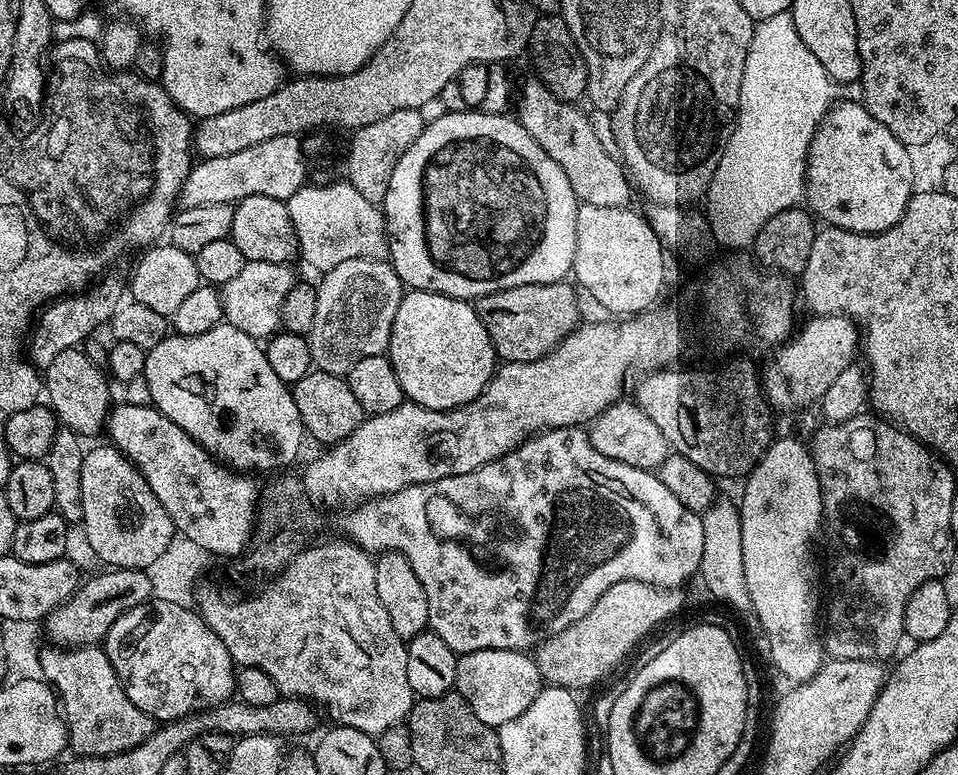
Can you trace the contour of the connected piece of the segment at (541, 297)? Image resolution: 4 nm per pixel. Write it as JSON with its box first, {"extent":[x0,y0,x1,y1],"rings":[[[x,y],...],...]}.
{"extent":[474,282,581,364],"rings":[[[561,282],[559,284],[514,286],[510,290],[498,290],[494,294],[479,296],[474,301],[478,318],[482,322],[482,326],[486,326],[486,334],[501,361],[509,364],[534,362],[557,348],[581,323],[580,308],[576,305],[577,289],[571,283],[569,284],[568,282]]]}

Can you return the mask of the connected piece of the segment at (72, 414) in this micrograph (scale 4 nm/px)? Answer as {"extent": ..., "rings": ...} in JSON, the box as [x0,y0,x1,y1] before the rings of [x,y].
{"extent":[42,348,114,438],"rings":[[[80,348],[62,350],[62,354],[58,354],[58,358],[54,358],[54,362],[50,362],[50,366],[43,369],[42,372],[42,388],[46,393],[47,403],[56,414],[57,421],[81,438],[96,436],[99,432],[101,435],[105,431],[108,414],[114,404],[112,392],[108,389],[108,384],[110,385],[110,380],[106,375],[105,369],[94,366],[94,363]]]}

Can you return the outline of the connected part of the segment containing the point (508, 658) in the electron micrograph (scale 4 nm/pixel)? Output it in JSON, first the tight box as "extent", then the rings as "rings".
{"extent":[456,650,542,730],"rings":[[[474,650],[456,657],[456,687],[461,698],[486,722],[486,726],[499,730],[506,722],[518,718],[542,687],[536,661],[528,652],[514,650]]]}

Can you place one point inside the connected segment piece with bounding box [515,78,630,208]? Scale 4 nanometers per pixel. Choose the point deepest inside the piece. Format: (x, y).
(567, 137)

